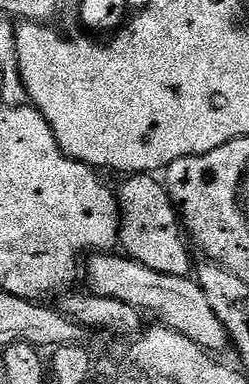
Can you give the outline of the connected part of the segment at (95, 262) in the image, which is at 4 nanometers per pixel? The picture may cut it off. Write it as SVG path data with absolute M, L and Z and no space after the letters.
M107 251L95 253L85 262L84 277L90 280L89 292L93 296L120 299L120 303L136 307L139 314L151 313L162 320L159 322L165 328L175 329L211 355L218 355L225 345L227 348L231 344L228 331L224 331L224 323L220 323L216 311L212 311L212 303L208 303L208 298L193 276L164 275L130 257Z

